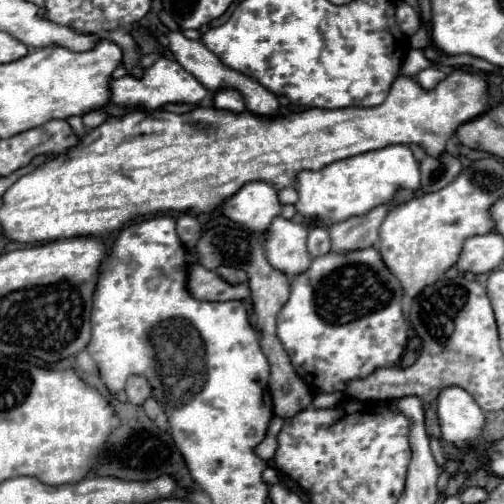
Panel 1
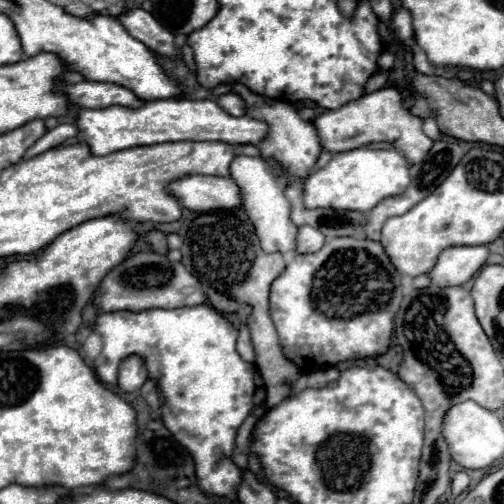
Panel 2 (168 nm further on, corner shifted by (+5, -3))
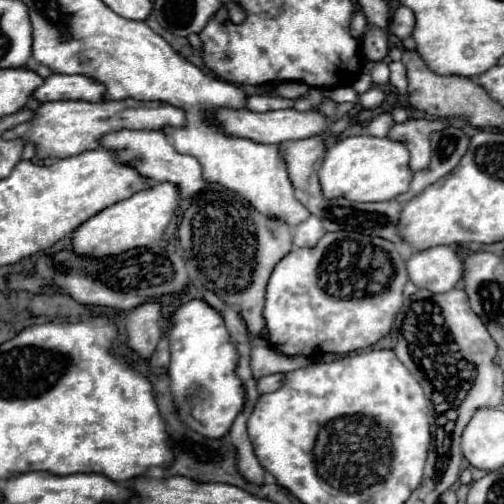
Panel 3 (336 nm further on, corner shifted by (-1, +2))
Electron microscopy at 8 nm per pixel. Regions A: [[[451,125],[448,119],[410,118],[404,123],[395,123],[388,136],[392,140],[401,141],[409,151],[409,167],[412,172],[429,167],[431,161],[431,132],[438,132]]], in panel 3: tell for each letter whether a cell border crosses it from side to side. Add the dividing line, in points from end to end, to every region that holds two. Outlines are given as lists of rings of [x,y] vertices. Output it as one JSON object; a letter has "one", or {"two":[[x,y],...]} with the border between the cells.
{"A":"one"}

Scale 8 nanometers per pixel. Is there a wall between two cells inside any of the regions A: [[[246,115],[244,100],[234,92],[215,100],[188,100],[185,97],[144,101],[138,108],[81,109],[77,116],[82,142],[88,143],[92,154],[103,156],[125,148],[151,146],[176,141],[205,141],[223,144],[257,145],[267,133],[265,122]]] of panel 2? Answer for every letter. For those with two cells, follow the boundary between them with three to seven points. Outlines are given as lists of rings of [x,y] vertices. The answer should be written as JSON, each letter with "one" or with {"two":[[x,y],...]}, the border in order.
{"A":{"two":[[217,101],[229,115],[236,117],[244,115]]}}

